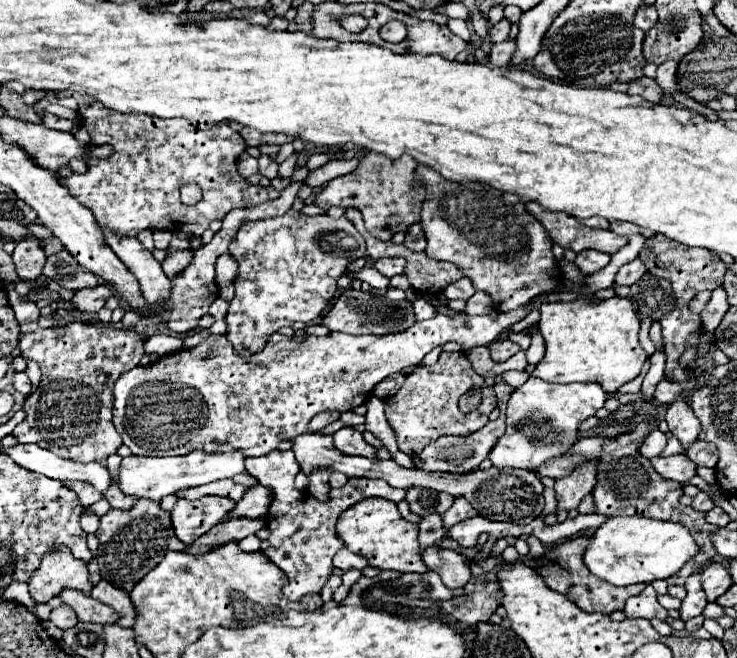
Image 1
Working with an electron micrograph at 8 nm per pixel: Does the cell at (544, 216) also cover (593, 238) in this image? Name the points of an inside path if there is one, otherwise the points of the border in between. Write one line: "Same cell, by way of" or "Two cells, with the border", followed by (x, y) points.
Same cell, by way of (560, 225), (574, 224)

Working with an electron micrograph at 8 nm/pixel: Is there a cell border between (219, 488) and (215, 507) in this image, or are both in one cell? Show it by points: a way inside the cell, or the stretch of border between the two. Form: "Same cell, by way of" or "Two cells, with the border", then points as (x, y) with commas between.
Two cells, with the border (179, 497), (184, 497), (188, 500), (199, 500), (202, 496), (214, 495), (232, 499), (237, 503)

